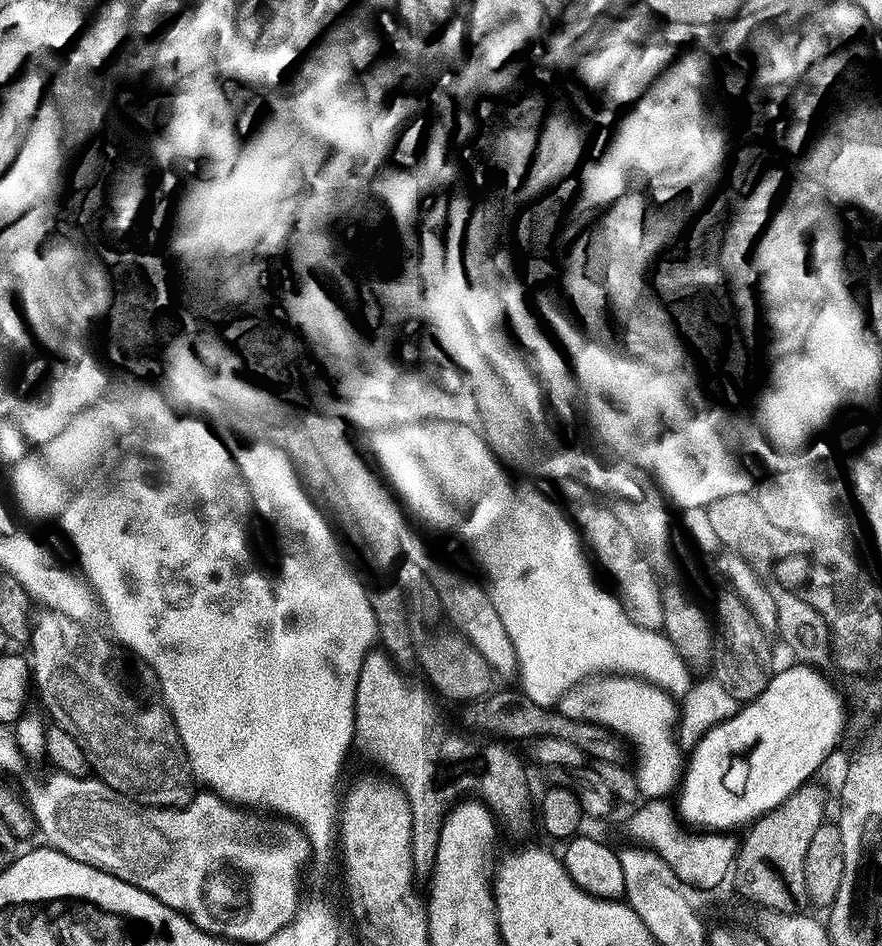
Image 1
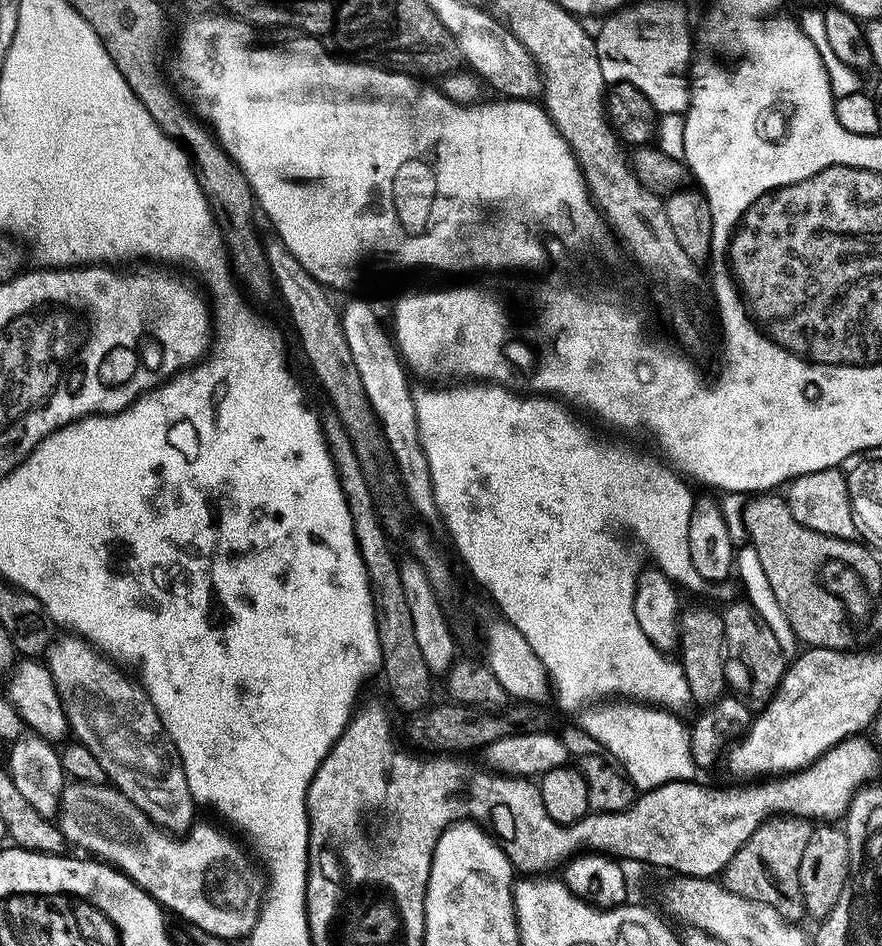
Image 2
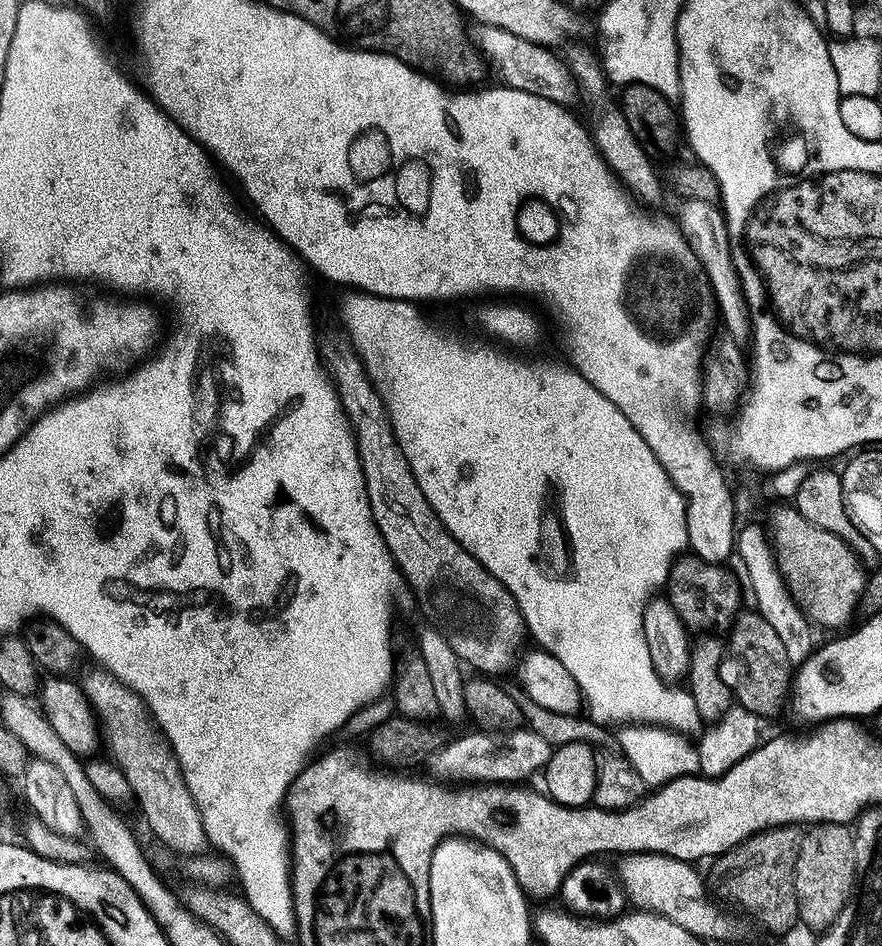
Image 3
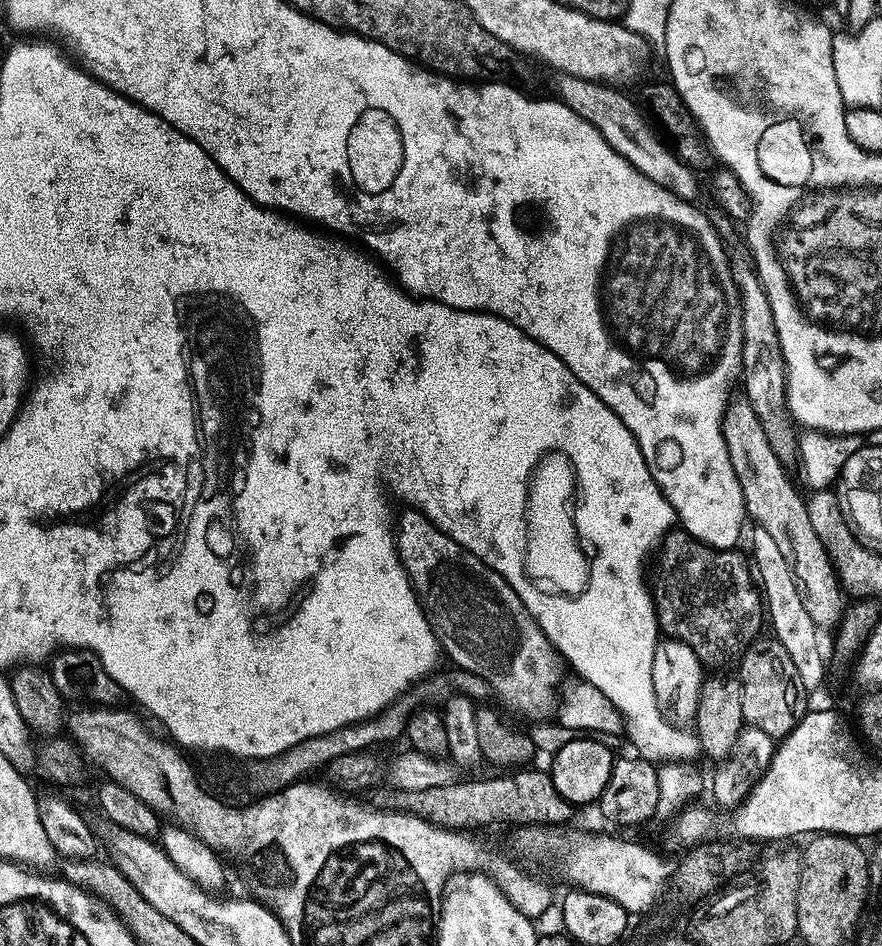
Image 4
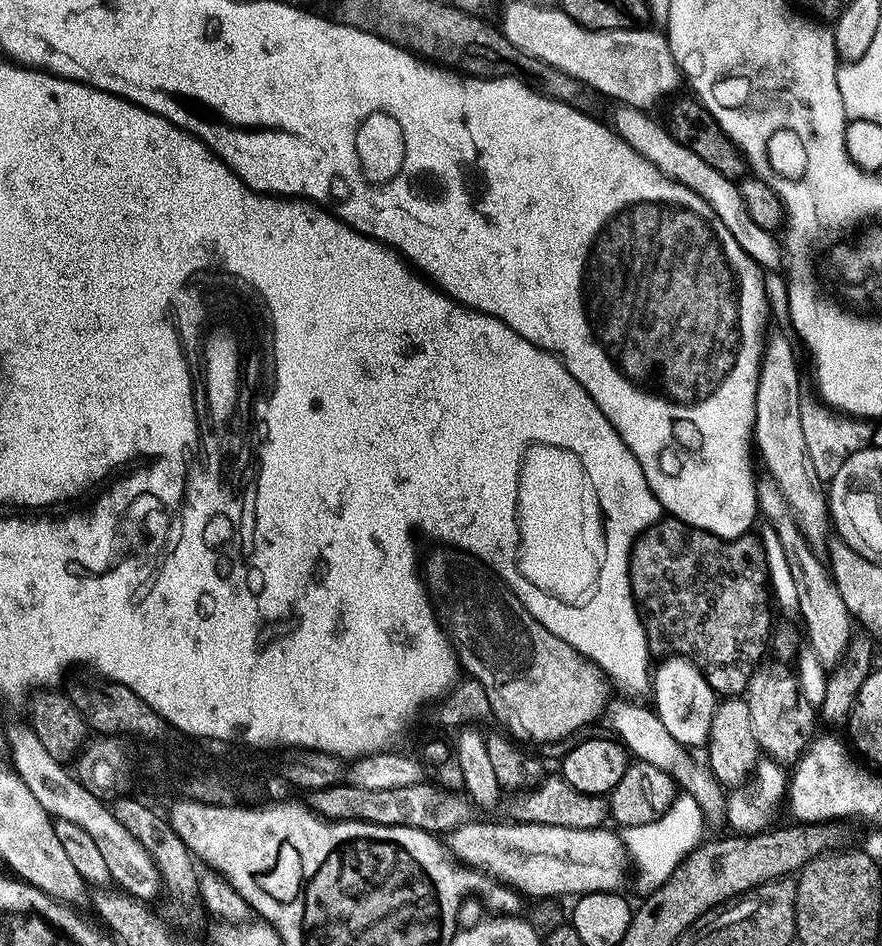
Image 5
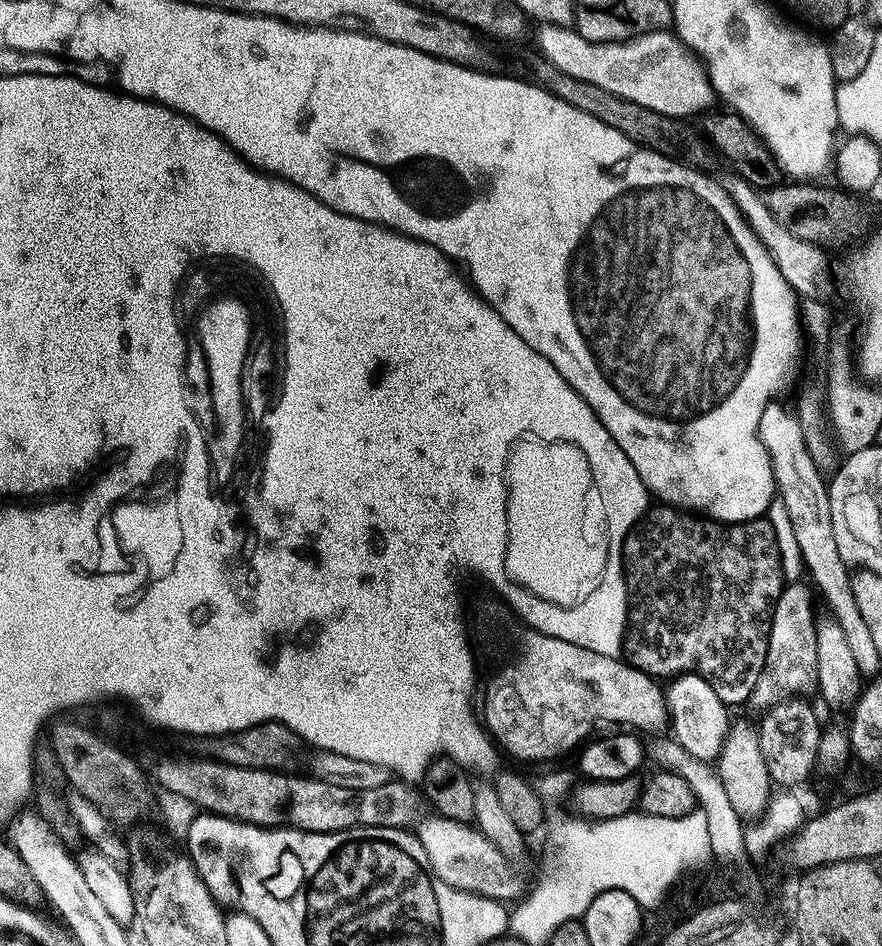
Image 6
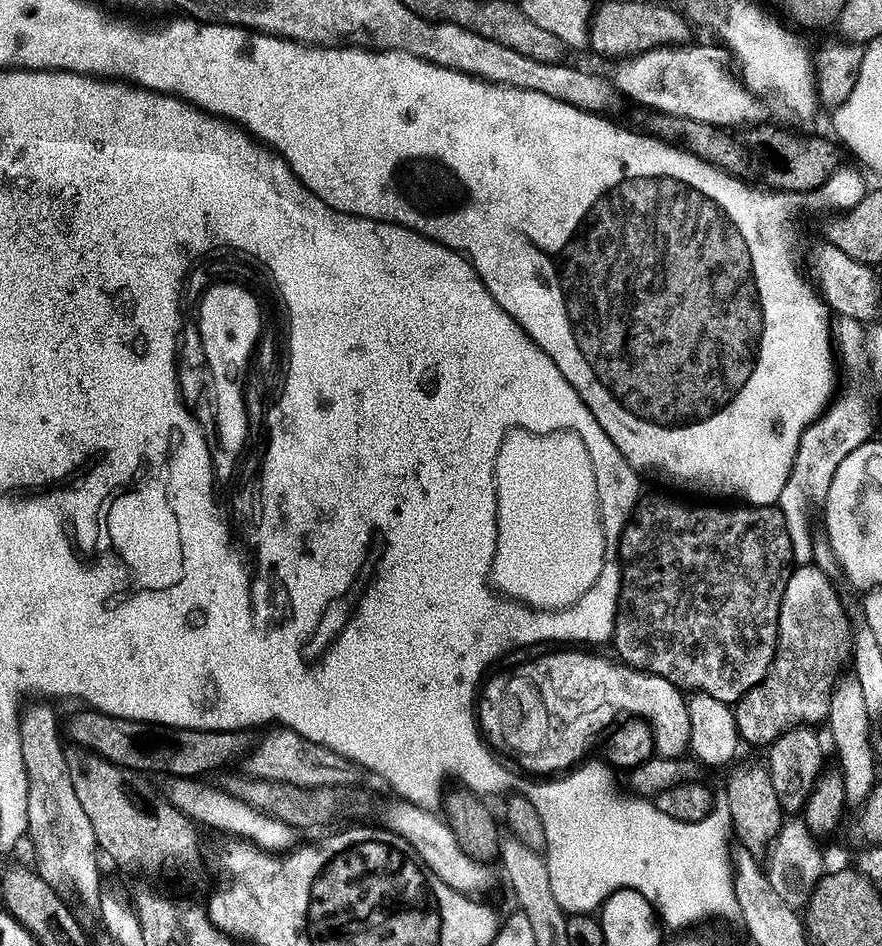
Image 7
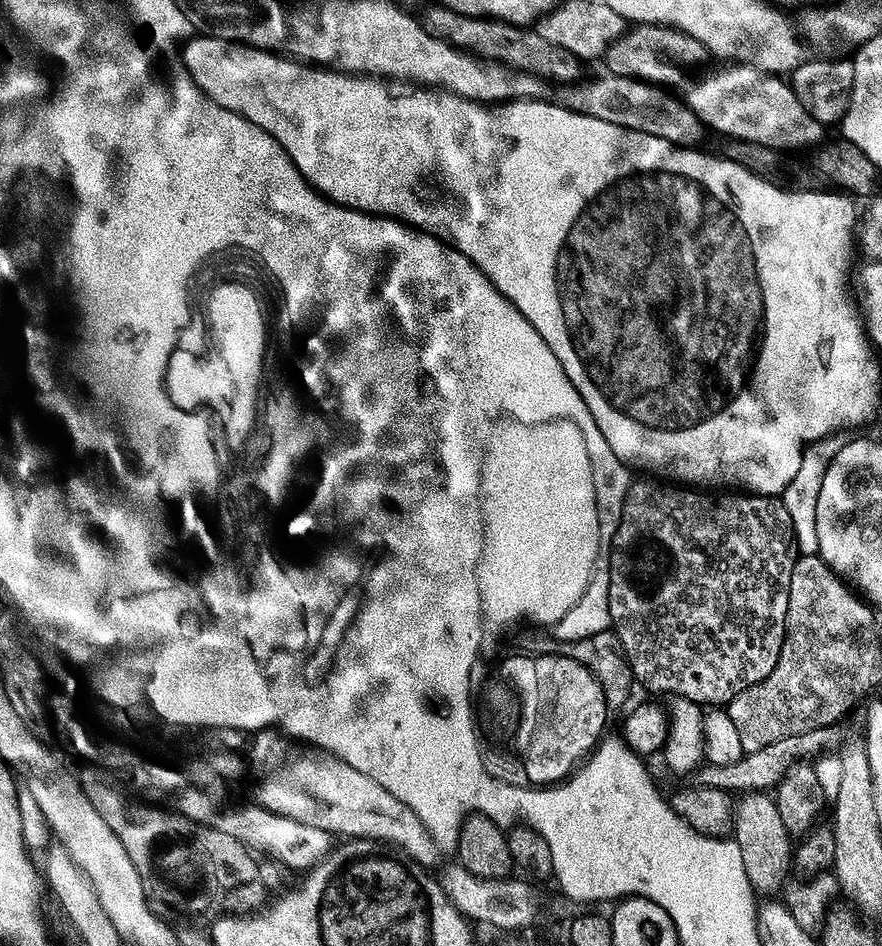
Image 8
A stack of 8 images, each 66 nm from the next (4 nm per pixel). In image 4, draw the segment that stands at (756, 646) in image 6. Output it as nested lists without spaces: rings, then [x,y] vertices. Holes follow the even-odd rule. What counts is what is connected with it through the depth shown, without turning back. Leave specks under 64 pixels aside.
[[[673,530],[660,541],[655,560],[656,573],[653,576],[651,573],[650,591],[659,631],[665,637],[686,642],[686,646],[690,646],[690,650],[694,650],[700,659],[701,665],[728,664],[731,660],[733,663],[761,631],[762,592],[746,556],[744,561],[740,550],[711,548],[695,540],[688,532]]]

